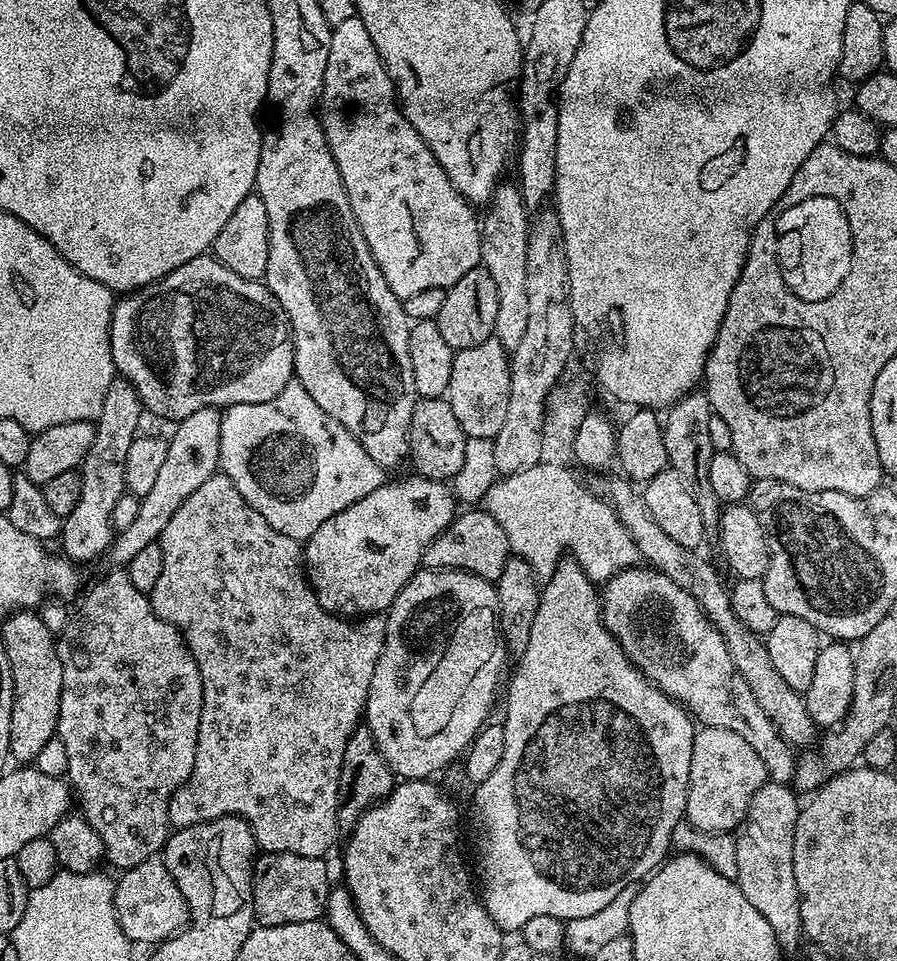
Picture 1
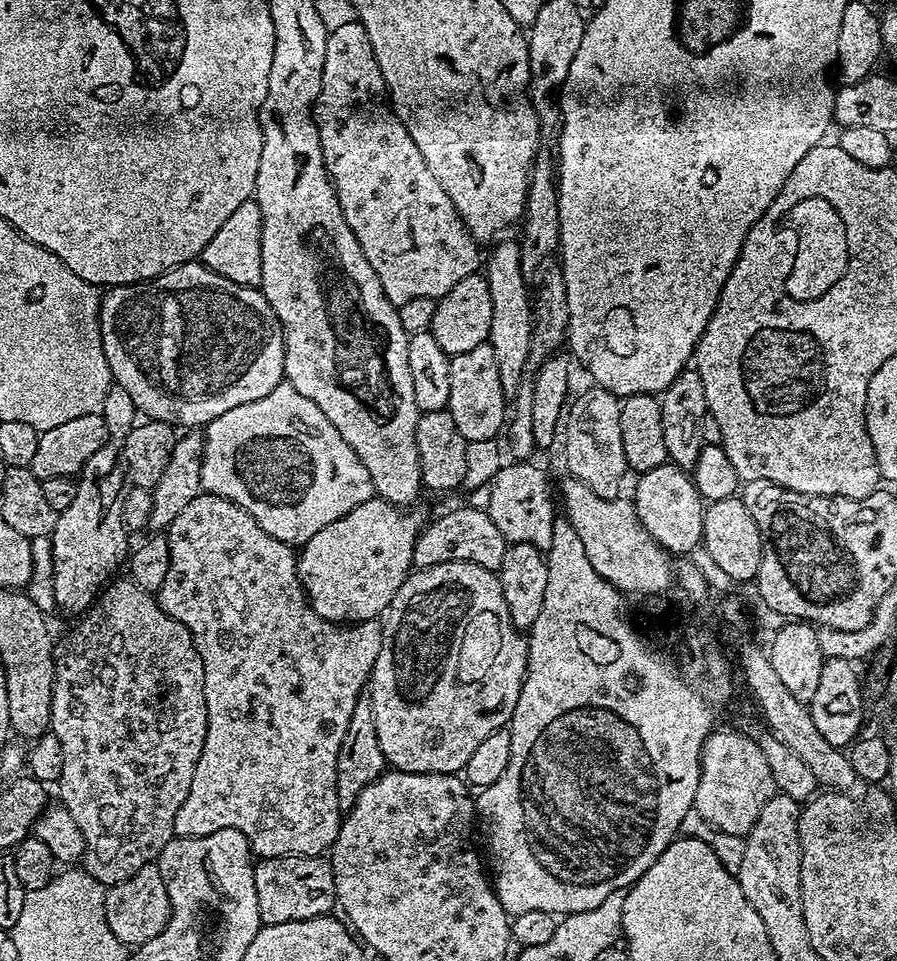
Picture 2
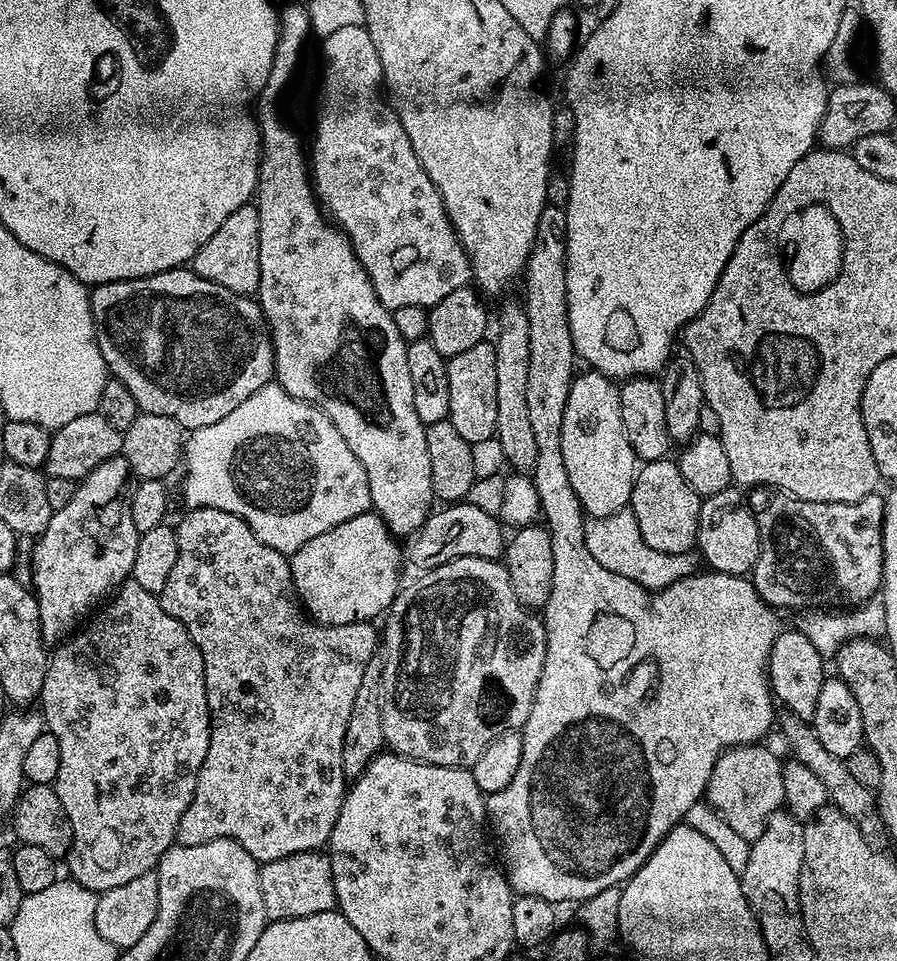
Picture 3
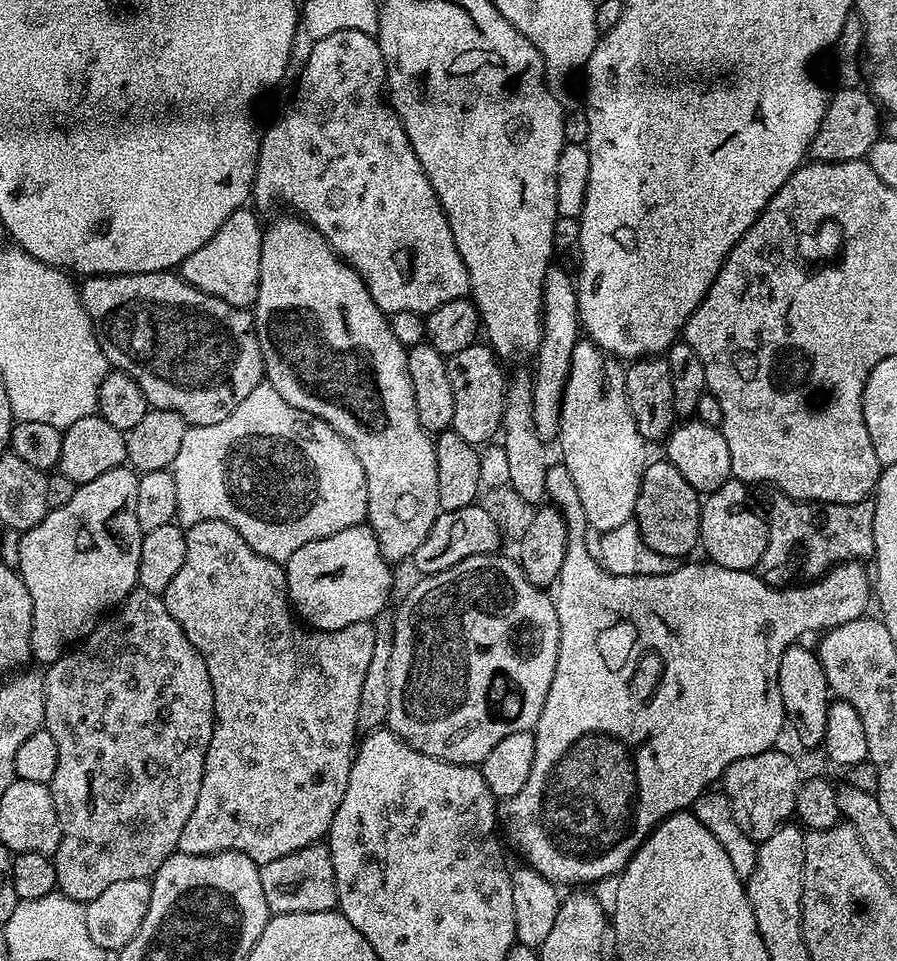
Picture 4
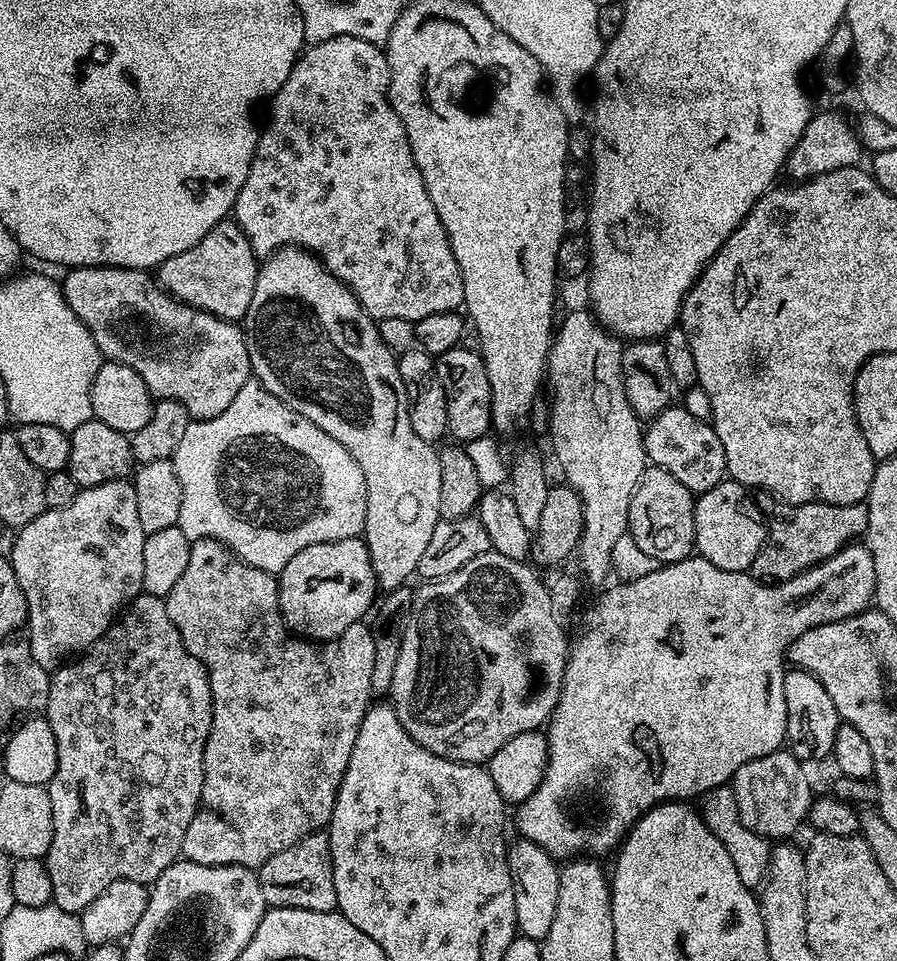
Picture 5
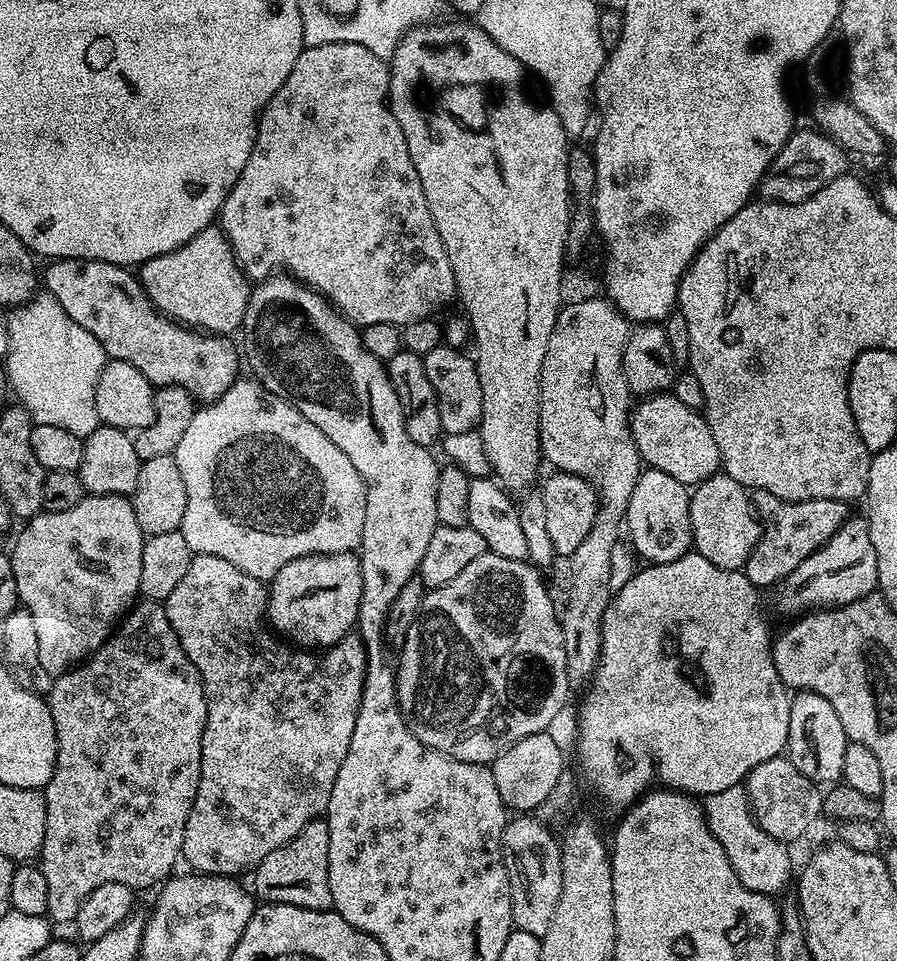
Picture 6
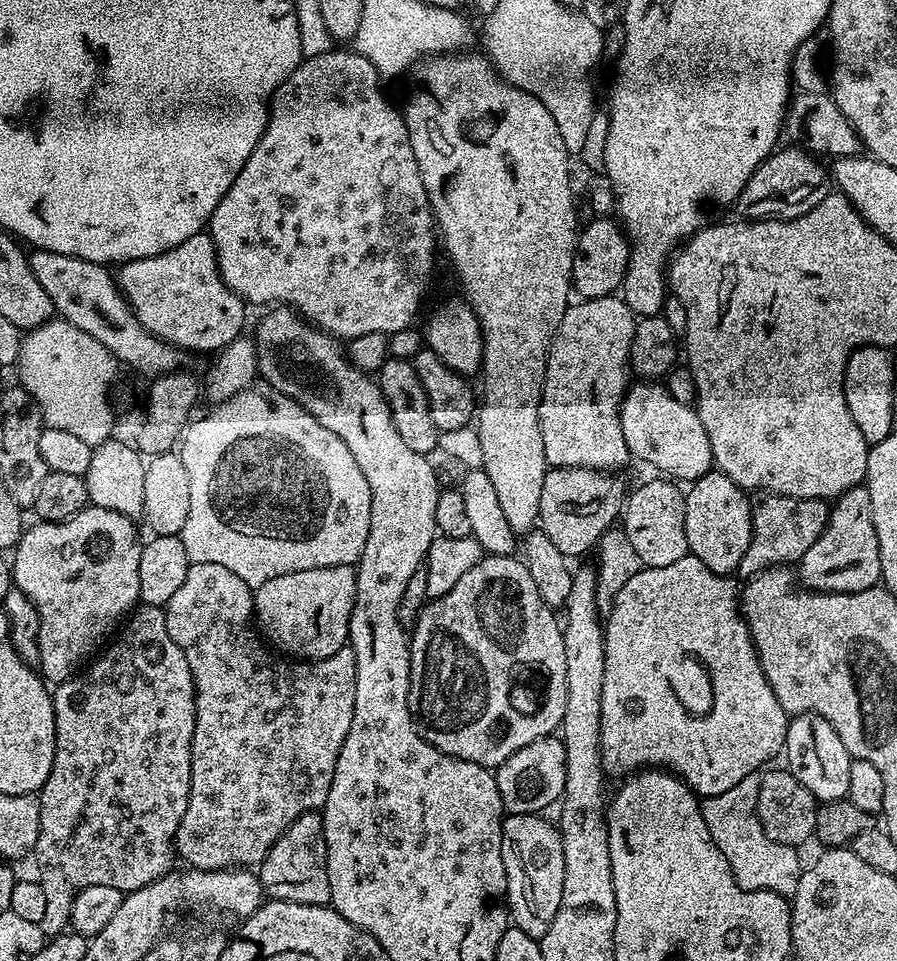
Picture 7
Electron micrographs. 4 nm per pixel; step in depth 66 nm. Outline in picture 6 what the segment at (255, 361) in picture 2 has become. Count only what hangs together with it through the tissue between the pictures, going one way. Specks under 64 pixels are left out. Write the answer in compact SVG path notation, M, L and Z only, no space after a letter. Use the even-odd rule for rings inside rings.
M52 260L49 268L42 272L42 284L46 287L47 295L53 296L102 346L105 357L130 362L154 386L165 388L166 386L182 386L193 398L200 402L211 402L222 398L226 390L241 375L242 356L226 336L213 336L205 334L194 328L185 328L182 324L177 324L170 316L163 316L150 302L150 298L140 285L139 275L135 271L129 270L123 264L111 264L110 262L98 262L97 260Z

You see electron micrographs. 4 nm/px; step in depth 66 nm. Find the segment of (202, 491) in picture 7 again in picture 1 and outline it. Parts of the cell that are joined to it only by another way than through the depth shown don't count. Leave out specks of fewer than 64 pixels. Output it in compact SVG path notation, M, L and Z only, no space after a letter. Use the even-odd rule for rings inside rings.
M298 382L287 384L278 395L270 398L270 402L233 404L221 415L219 471L232 479L238 494L242 494L242 498L246 498L248 505L254 510L258 510L258 514L262 514L262 518L266 518L266 522L270 522L270 526L274 526L274 530L286 534L286 538L294 538L301 542L307 542L314 534L314 530L318 530L318 526L322 526L322 522L326 522L326 518L334 518L334 514L346 510L346 506L354 506L354 502L358 502L358 498L366 498L366 494L370 494L370 490L378 490L378 486L382 486L386 482L385 469L380 468L378 462L374 462L374 458L370 458L370 454L366 454L366 450L358 442L358 438L354 438L354 434L350 434L350 430L346 430L346 426L334 422L334 418L330 418L330 414L326 414L326 410L322 410L318 406L318 402L314 402L314 398L310 398L310 394L306 394L306 390Z

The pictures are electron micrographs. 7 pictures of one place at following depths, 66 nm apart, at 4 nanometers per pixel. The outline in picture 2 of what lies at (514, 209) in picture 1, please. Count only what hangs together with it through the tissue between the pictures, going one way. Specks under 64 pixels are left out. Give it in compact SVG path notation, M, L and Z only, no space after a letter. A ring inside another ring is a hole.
M509 238L501 239L499 242L493 243L491 245L490 251L492 253L487 253L486 256L486 268L488 264L488 269L486 269L486 275L488 277L488 285L490 286L490 302L494 302L494 314L490 318L490 334L488 335L487 343L494 350L494 362L498 362L498 378L502 381L502 390L504 391L505 397L512 398L515 397L516 391L520 389L521 384L525 383L526 376L524 376L524 368L529 367L528 355L530 354L530 342L532 341L532 325L534 323L534 300L530 295L530 284L529 281L522 274L520 269L520 246L515 239L508 240Z

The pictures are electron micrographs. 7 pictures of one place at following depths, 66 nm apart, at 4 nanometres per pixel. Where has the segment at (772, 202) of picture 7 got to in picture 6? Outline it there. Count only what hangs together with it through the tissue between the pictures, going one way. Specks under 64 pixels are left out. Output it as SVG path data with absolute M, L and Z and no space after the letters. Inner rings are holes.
M797 127L792 136L778 150L773 158L772 164L768 167L768 173L760 179L758 189L759 195L766 200L776 200L780 204L797 204L822 190L834 178L845 175L849 171L849 153L834 142L824 132L815 127Z

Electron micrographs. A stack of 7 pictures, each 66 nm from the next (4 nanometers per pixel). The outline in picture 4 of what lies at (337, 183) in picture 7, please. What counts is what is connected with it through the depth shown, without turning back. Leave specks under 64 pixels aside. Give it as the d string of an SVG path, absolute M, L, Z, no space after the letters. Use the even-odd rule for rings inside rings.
M338 30L335 32L335 34L326 34L326 38L315 41L311 47L312 49L309 50L308 57L306 57L304 60L304 69L302 69L300 72L300 81L298 81L296 84L296 93L293 94L292 101L290 101L289 104L281 110L280 117L278 117L277 120L273 122L272 129L269 130L268 136L266 132L267 142L261 143L260 145L260 153L256 159L256 177L252 183L252 196L254 197L254 204L255 200L257 204L255 204L255 207L257 209L272 208L275 206L275 204L280 204L283 202L283 200L285 200L285 202L288 203L290 207L292 207L289 209L291 209L295 215L307 220L308 223L314 225L316 229L319 230L322 234L322 238L326 238L326 242L331 246L331 248L335 250L340 255L340 257L342 257L342 259L344 259L344 261L346 261L346 263L348 263L348 265L352 267L356 273L358 273L358 275L360 275L362 282L366 282L366 290L370 290L370 298L386 314L391 314L393 312L397 312L398 310L410 310L411 312L427 314L434 311L438 306L442 306L442 302L465 299L465 297L469 295L469 290L468 275L466 274L466 266L462 262L462 254L458 254L458 246L454 246L454 234L450 230L448 216L445 214L444 208L440 205L440 200L436 196L434 186L430 186L430 178L426 178L426 174L422 170L422 166L414 154L414 146L410 146L410 138L406 134L406 130L402 126L402 122L396 116L396 113L393 112L391 103L389 103L389 101L386 99L384 59L382 58L382 50L380 49L380 44L376 41L375 35L370 32L363 32L362 30Z

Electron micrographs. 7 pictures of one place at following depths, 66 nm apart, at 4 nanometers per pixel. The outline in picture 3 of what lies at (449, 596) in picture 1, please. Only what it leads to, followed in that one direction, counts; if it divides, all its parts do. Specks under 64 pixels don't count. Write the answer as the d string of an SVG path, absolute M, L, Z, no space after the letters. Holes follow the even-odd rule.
M454 558L450 562L446 562L437 568L429 568L421 571L420 576L413 584L405 583L400 591L396 594L396 601L392 603L392 607L386 613L386 619L382 624L382 659L384 661L384 705L382 706L382 730L384 731L384 743L391 751L398 756L405 756L411 760L421 760L424 764L433 764L434 766L450 766L451 768L467 768L471 769L474 762L478 762L478 757L482 754L482 750L486 750L486 746L490 746L490 742L494 742L494 738L498 738L504 732L509 730L523 729L526 718L530 714L530 706L534 706L534 694L538 690L538 682L542 678L542 666L546 662L546 630L544 629L544 621L533 609L520 601L518 594L514 594L514 586L510 586L510 574L504 569L500 560L487 560L486 558Z

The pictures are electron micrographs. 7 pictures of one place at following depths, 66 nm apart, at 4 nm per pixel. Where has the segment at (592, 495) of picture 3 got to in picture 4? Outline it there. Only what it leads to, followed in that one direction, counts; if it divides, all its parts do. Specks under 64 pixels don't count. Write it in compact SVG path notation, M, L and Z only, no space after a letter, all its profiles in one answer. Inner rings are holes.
M587 338L577 339L572 350L568 377L562 394L559 444L559 459L566 466L574 487L578 490L578 498L582 501L582 510L588 528L596 531L596 534L603 534L631 521L636 515L642 474L650 460L650 456L647 456L649 445L638 434L638 428L630 414L621 365Z

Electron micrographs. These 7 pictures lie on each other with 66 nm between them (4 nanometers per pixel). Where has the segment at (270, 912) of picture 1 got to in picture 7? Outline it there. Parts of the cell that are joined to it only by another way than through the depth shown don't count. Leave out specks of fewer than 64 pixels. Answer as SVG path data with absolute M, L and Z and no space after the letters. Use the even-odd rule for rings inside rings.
M319 811L302 814L270 846L266 858L258 865L260 885L273 900L331 905L330 874L326 874L326 834L324 817Z

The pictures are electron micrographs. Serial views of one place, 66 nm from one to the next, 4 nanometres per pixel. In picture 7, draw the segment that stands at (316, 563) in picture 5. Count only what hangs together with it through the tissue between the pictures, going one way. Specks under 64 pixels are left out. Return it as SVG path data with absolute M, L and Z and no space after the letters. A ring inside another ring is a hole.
M350 564L282 574L255 585L254 623L261 637L285 657L325 660L348 644L348 623L355 597L356 569Z

